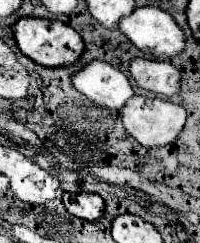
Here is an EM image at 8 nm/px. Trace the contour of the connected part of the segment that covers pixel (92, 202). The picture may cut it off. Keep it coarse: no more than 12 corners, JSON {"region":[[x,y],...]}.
{"region":[[64,193],[64,207],[74,217],[98,221],[104,199],[94,193]]}

